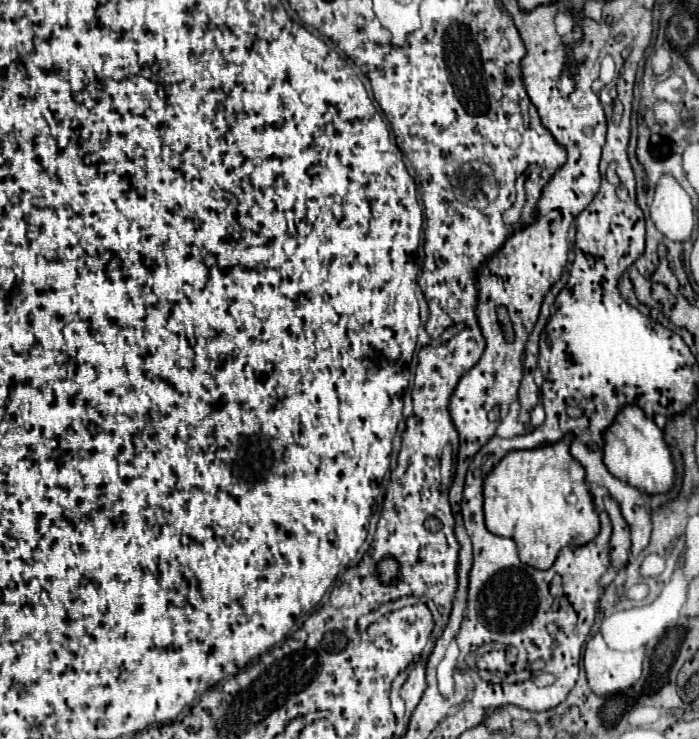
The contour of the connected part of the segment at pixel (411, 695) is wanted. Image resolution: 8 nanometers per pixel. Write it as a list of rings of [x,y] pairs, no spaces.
[[[414,665],[414,669],[410,671],[406,683],[402,685],[402,699],[405,703],[405,719],[408,719],[414,711],[414,707],[418,705],[422,693],[426,689],[426,667],[424,665]]]

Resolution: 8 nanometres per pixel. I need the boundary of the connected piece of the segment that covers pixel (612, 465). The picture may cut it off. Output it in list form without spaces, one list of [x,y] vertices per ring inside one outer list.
[[[636,405],[624,407],[618,413],[614,425],[606,431],[604,465],[616,479],[636,487],[646,495],[668,493],[674,487],[676,469],[674,469],[670,447],[664,441],[664,431],[652,419],[648,419],[644,411]]]

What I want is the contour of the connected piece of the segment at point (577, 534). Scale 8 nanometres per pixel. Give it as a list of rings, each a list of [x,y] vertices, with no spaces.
[[[568,433],[552,445],[530,451],[512,451],[484,479],[484,517],[488,531],[514,539],[520,551],[520,561],[536,569],[550,569],[562,547],[586,545],[600,531],[600,519],[584,479],[584,467],[570,455],[572,439],[572,433]]]

